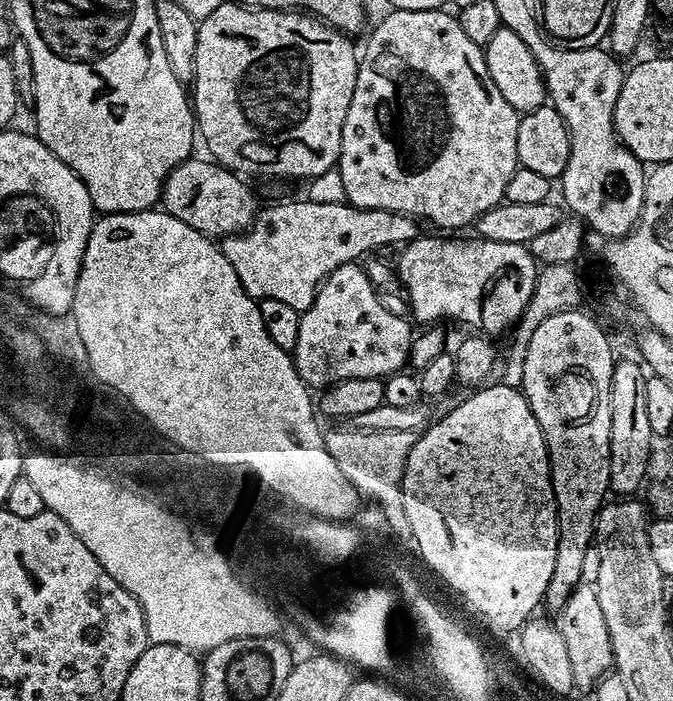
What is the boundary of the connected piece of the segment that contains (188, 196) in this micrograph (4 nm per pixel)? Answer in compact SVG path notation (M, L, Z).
M211 158L196 159L184 160L166 178L164 190L160 193L163 211L209 238L223 238L245 232L256 219L258 211L256 196L248 185L251 183Z

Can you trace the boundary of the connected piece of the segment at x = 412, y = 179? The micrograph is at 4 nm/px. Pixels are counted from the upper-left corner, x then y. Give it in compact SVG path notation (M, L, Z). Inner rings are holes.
M388 10L388 13L381 18L376 24L376 29L368 36L364 48L362 44L362 55L358 60L360 69L358 70L358 82L354 86L354 98L350 98L350 110L346 110L346 122L342 126L342 142L340 143L340 158L338 161L338 173L340 172L340 188L344 191L343 199L347 203L352 204L356 208L365 208L366 210L386 210L387 212L397 212L403 216L410 216L417 221L425 222L429 220L433 224L433 229L444 230L440 228L464 228L475 225L484 212L492 207L497 207L505 202L506 182L510 182L510 174L514 174L514 170L518 167L518 126L520 125L521 113L514 110L514 106L510 106L510 102L506 102L506 98L502 98L502 94L498 91L498 86L494 86L494 78L490 78L490 70L486 70L486 58L484 57L484 49L481 45L476 44L466 34L466 30L462 30L459 19L455 15L452 16L448 10Z

